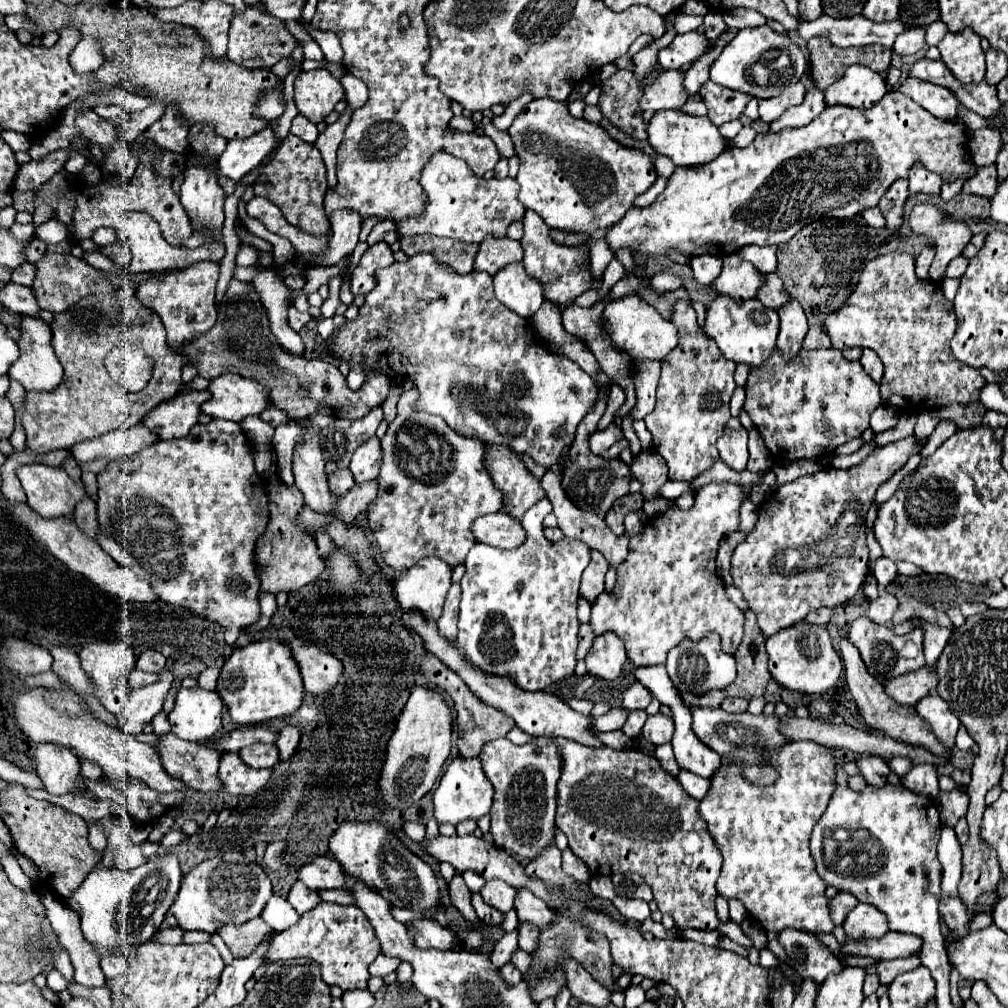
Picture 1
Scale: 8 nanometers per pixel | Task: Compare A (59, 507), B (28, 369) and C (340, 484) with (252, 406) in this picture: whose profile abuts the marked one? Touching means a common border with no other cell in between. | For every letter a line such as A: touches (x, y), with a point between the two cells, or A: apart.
A: apart
B: apart
C: apart

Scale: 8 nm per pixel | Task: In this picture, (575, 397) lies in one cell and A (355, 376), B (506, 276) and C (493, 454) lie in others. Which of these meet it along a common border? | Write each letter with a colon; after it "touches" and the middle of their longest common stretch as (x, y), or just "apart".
A: touches (361, 368)
B: touches (505, 305)
C: touches (507, 445)

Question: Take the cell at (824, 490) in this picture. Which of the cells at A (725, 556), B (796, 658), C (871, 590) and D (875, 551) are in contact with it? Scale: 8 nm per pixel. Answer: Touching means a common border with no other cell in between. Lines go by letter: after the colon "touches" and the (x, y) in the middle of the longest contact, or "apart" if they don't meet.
A: touches (732, 557)
B: touches (786, 627)
C: touches (863, 582)
D: touches (868, 551)

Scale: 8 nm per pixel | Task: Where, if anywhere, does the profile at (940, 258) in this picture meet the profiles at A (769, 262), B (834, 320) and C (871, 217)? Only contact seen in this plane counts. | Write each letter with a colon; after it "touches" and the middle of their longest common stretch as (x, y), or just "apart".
A: apart
B: touches (934, 281)
C: apart

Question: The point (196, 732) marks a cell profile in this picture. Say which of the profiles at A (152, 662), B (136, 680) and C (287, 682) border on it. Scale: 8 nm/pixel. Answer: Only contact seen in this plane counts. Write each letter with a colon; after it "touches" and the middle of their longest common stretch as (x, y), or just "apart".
A: apart
B: apart
C: touches (220, 696)

